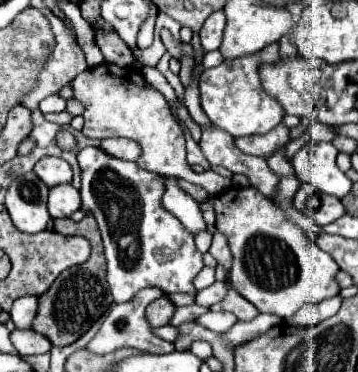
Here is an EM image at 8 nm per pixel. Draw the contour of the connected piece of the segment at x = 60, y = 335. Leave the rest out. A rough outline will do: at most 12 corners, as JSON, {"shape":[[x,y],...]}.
{"shape":[[54,219],[92,245],[40,295],[32,329],[52,345],[80,339],[112,305],[100,231]]}

